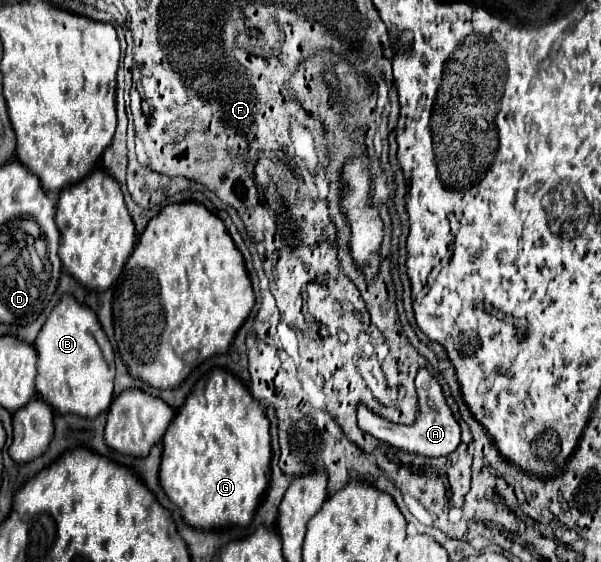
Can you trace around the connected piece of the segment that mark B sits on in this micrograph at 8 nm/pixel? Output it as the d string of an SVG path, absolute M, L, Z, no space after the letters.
M63 295L41 327L33 347L39 355L37 395L47 405L59 413L73 413L87 419L95 419L109 409L115 379L113 347L89 307L81 305L73 295Z

